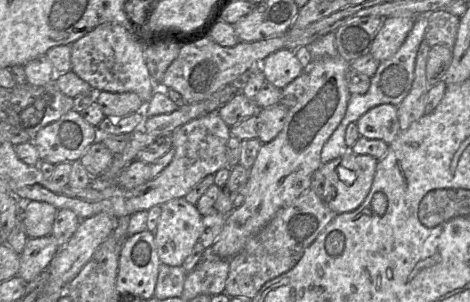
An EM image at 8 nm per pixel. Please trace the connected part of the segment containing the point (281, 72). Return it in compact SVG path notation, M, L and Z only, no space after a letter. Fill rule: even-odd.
M281 49L268 55L260 64L265 79L279 89L297 78L305 68L292 50Z

